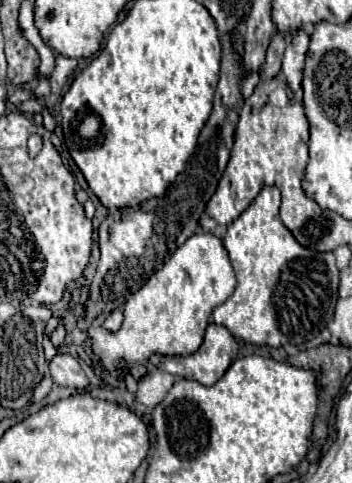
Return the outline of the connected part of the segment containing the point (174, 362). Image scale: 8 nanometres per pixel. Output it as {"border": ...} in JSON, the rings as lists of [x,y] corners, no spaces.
{"border":[[[209,324],[205,330],[205,338],[203,344],[199,346],[197,352],[187,354],[187,356],[163,356],[163,354],[153,354],[149,358],[149,364],[157,366],[163,372],[169,372],[173,376],[181,376],[181,378],[189,378],[189,380],[197,380],[203,386],[211,386],[215,384],[215,380],[219,380],[223,376],[223,372],[229,368],[229,364],[233,362],[233,358],[237,356],[237,342],[235,338],[227,332],[227,328],[219,326],[219,324]]]}

